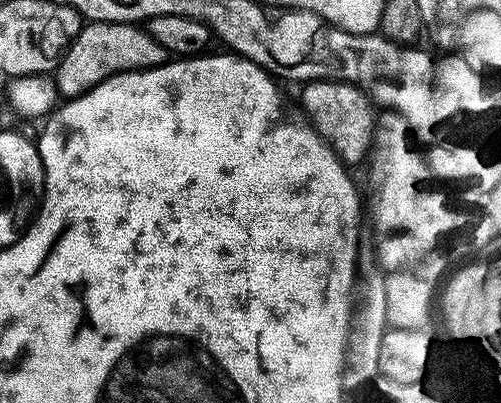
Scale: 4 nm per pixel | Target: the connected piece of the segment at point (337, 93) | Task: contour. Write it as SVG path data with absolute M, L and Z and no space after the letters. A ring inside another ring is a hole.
M310 81L302 89L300 108L321 138L346 166L364 162L371 153L375 128L375 109L369 94L347 81Z

